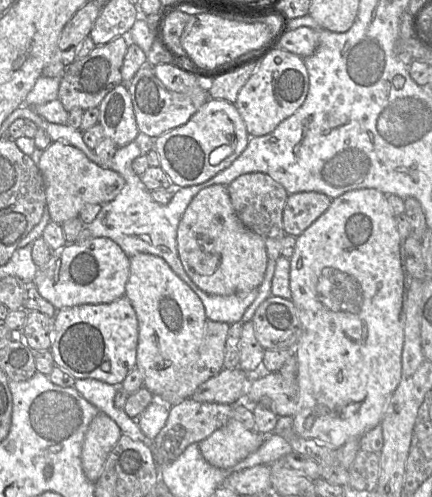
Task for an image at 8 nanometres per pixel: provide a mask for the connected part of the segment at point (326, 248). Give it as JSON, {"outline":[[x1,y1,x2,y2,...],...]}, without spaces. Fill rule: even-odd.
{"outline":[[374,188,357,189,332,199,329,208,296,240,295,251,290,258,290,290,297,316,301,324,301,337,294,348,297,359,297,384,299,400,293,417,293,432,304,439,313,439,331,449,340,449,350,438,363,436,381,424,391,396,396,390,402,372,402,350,407,298,413,278,406,268,404,240,401,238,396,217,392,213,387,195]]}

